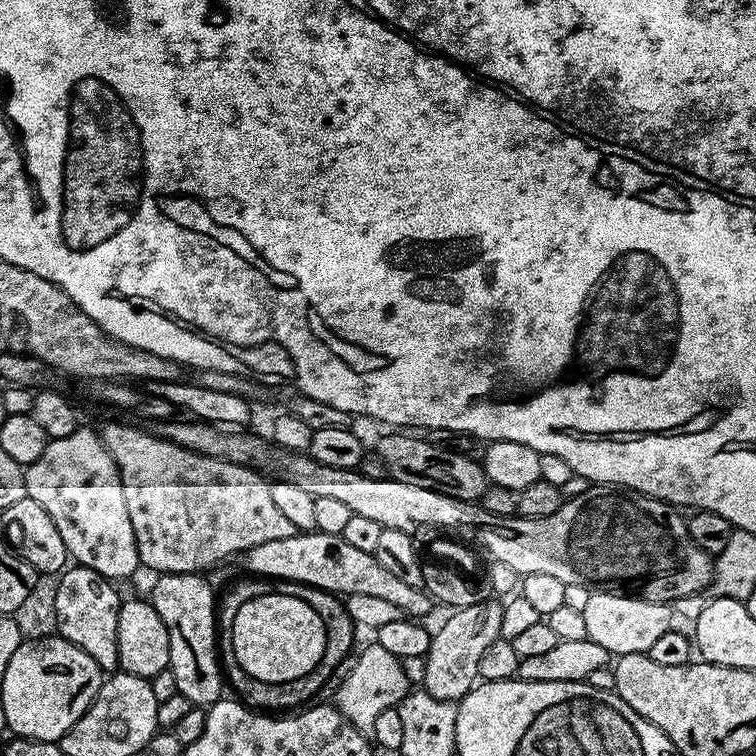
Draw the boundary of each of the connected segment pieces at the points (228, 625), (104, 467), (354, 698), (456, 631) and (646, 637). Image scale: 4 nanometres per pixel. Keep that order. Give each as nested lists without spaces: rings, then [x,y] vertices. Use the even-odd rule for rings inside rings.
[[[252,578],[248,580],[240,580],[228,592],[228,597],[223,597],[222,603],[217,609],[217,625],[218,632],[218,655],[222,667],[223,675],[227,680],[230,688],[234,688],[233,692],[243,703],[254,710],[296,710],[307,705],[312,696],[317,697],[320,692],[322,682],[326,682],[326,678],[330,678],[330,674],[334,670],[334,666],[338,666],[338,662],[342,662],[342,658],[346,658],[352,651],[352,646],[356,640],[357,625],[353,624],[350,614],[348,613],[347,603],[337,593],[327,592],[321,588],[315,588],[309,584],[293,584],[287,585],[286,591],[289,596],[294,598],[302,598],[302,602],[306,602],[316,611],[318,618],[322,618],[322,622],[326,626],[326,650],[320,659],[320,665],[314,670],[310,670],[310,674],[306,674],[302,678],[294,678],[291,682],[268,683],[261,680],[250,678],[250,674],[243,670],[242,666],[238,666],[238,660],[234,657],[234,646],[232,644],[232,627],[234,626],[234,614],[238,614],[238,610],[246,602],[250,602],[254,596],[265,596],[271,592],[277,591],[277,581],[271,578]]]
[[[87,426],[76,428],[74,434],[66,434],[66,438],[49,440],[46,450],[42,450],[42,458],[24,468],[26,495],[34,502],[39,502],[46,509],[46,514],[54,518],[54,526],[58,526],[58,534],[62,534],[62,542],[66,542],[69,557],[79,567],[94,570],[113,582],[121,582],[141,567],[138,546],[134,542],[134,526],[130,526],[130,513],[126,511],[123,489],[118,466],[100,441],[99,431],[92,429],[91,432]]]
[[[369,644],[369,648],[358,652],[353,672],[347,676],[346,682],[342,682],[334,697],[335,707],[339,708],[349,724],[362,733],[371,730],[374,721],[381,716],[382,710],[399,706],[410,691],[410,683],[402,661],[394,654],[390,654],[390,650],[382,650],[380,644]]]
[[[491,598],[485,602],[478,602],[474,606],[457,608],[452,616],[440,629],[435,629],[432,645],[428,655],[423,657],[425,676],[422,683],[423,691],[428,692],[439,700],[458,702],[478,683],[478,661],[482,654],[500,639],[502,626],[503,603],[499,599]]]
[[[593,591],[583,614],[586,618],[588,639],[598,642],[602,650],[619,658],[639,652],[647,654],[650,646],[654,646],[654,642],[658,642],[662,634],[673,631],[672,610],[667,604],[650,602],[637,596],[625,596],[623,592]]]

